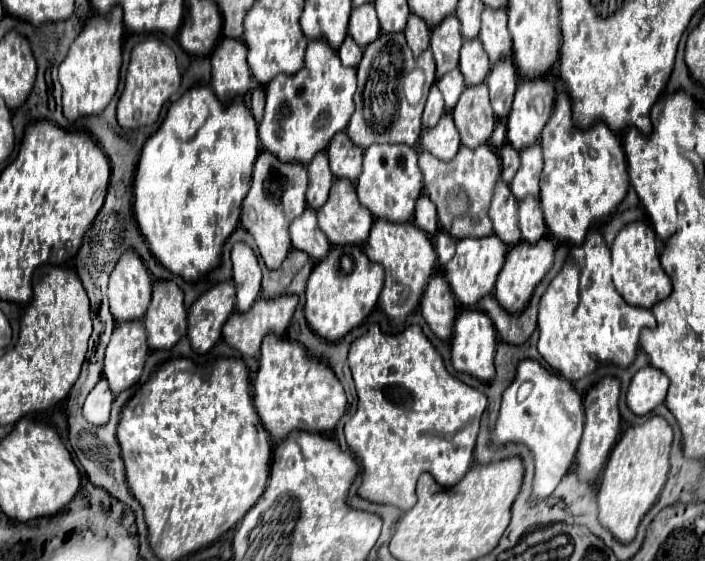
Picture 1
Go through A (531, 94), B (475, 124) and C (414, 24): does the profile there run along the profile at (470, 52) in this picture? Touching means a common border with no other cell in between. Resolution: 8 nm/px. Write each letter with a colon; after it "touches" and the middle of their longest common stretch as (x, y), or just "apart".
A: apart
B: touches (475, 84)
C: apart

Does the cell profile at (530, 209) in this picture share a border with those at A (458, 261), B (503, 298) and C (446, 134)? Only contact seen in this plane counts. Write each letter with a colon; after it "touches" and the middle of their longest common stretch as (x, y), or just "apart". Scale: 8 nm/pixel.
A: apart
B: touches (534, 242)
C: apart

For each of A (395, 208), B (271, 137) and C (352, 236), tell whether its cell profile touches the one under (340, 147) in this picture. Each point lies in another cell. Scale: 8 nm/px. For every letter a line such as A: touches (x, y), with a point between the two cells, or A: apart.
A: touches (362, 166)
B: touches (331, 139)
C: touches (345, 178)

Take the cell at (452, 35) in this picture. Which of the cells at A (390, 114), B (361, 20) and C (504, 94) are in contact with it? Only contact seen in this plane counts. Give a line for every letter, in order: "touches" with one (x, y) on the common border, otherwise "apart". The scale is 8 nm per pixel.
A: touches (434, 61)
B: apart
C: apart

